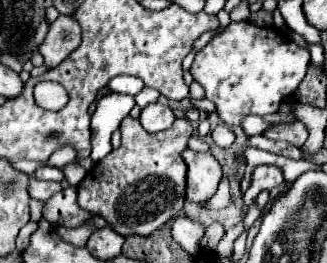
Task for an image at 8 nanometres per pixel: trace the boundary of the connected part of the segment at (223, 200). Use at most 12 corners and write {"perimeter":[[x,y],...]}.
{"perimeter":[[223,178],[216,194],[205,204],[220,210],[230,204],[229,181]]}

